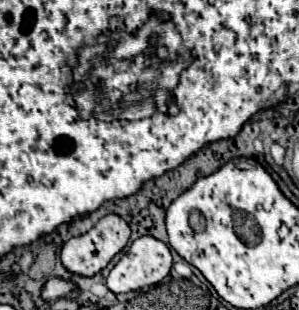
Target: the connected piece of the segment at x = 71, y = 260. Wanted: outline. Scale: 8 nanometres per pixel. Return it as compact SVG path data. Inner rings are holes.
M106 215L102 217L90 231L86 231L84 235L78 235L78 237L72 237L64 243L62 247L62 263L66 269L70 269L72 273L80 273L80 275L96 275L98 271L102 271L110 259L120 253L126 243L130 239L130 227L128 223L120 217L120 215Z

